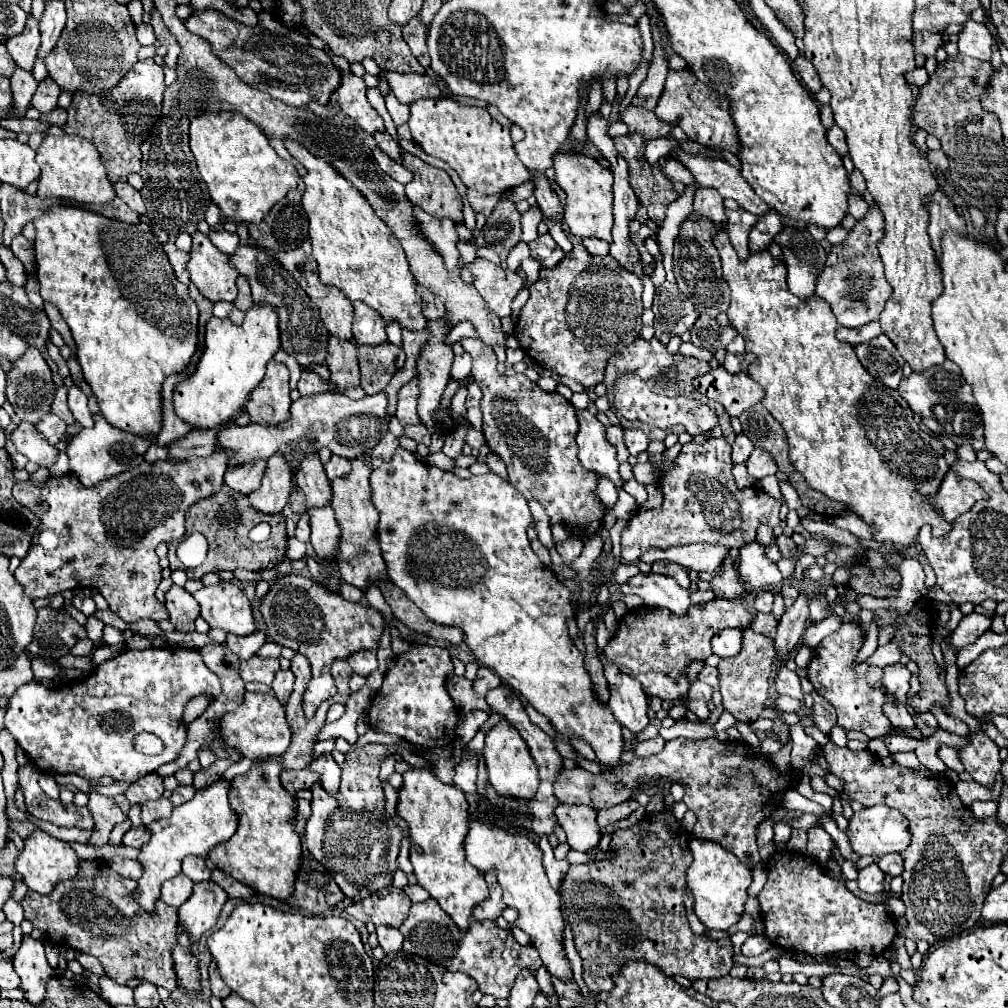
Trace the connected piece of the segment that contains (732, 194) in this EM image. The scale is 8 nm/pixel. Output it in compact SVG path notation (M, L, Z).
M680 148L672 150L672 156L680 160L696 176L698 186L718 190L722 198L736 198L744 210L756 216L764 216L768 210L772 210L768 204L764 208L764 200L756 196L756 192L750 188L750 184L742 178L740 172L736 176L736 168L730 166L726 160L692 156L682 152Z

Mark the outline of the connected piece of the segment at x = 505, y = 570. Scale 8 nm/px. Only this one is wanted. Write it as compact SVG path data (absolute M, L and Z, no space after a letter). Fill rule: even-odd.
M398 448L396 454L392 456L392 460L388 464L372 470L372 474L370 474L370 490L372 490L372 504L374 504L374 508L380 514L380 548L382 548L384 562L388 566L388 578L392 576L392 582L398 588L402 588L408 594L408 598L430 620L434 620L436 624L442 624L442 626L458 626L458 628L462 628L464 630L464 642L474 652L474 656L486 668L498 672L500 678L504 678L538 712L542 712L556 726L560 740L568 740L572 736L580 736L580 738L584 738L594 748L594 752L596 752L600 764L606 768L606 772L610 772L612 768L620 766L620 754L622 754L622 746L624 746L620 724L616 722L614 714L606 708L606 704L596 704L596 694L592 694L592 682L590 682L590 678L588 678L588 674L584 670L584 654L580 654L576 650L576 646L568 638L568 626L566 626L566 622L568 622L568 614L572 614L572 594L570 594L570 590L530 550L530 540L526 536L526 528L532 524L532 516L530 516L526 498L514 486L510 486L500 476L496 476L494 472L488 472L484 476L472 476L468 480L460 480L458 476L454 476L450 472L444 472L444 470L440 470L436 466L418 462L404 448Z

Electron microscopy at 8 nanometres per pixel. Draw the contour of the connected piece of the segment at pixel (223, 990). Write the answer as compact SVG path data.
M212 962L210 964L210 968L208 968L208 972L210 972L210 984L212 984L212 994L214 996L218 996L218 998L226 998L232 990L222 982L222 978L220 978L220 974L218 974L218 968L216 968L216 962Z

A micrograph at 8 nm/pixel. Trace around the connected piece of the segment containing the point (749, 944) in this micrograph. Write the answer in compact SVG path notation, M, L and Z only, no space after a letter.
M750 936L744 946L742 946L742 954L744 956L760 956L770 948L770 940L766 936Z

